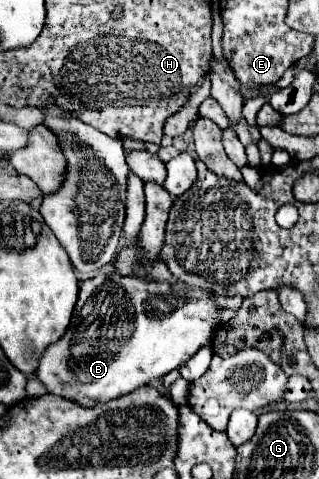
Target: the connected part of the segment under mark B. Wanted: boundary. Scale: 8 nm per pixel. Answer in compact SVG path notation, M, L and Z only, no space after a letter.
M98 273L80 283L80 295L72 313L70 327L64 337L52 343L40 357L36 379L48 393L70 399L82 407L96 407L122 397L152 379L160 379L172 369L186 363L200 347L212 343L218 329L218 309L214 295L202 289L190 289L184 283L174 287L168 283L142 281L138 277L122 277L120 273Z

